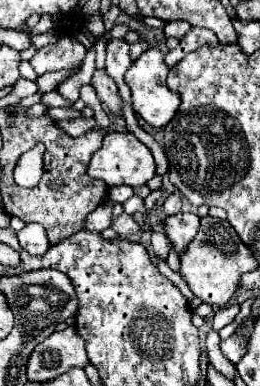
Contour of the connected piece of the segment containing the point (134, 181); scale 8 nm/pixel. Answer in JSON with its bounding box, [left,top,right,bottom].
[87,132,155,188]

